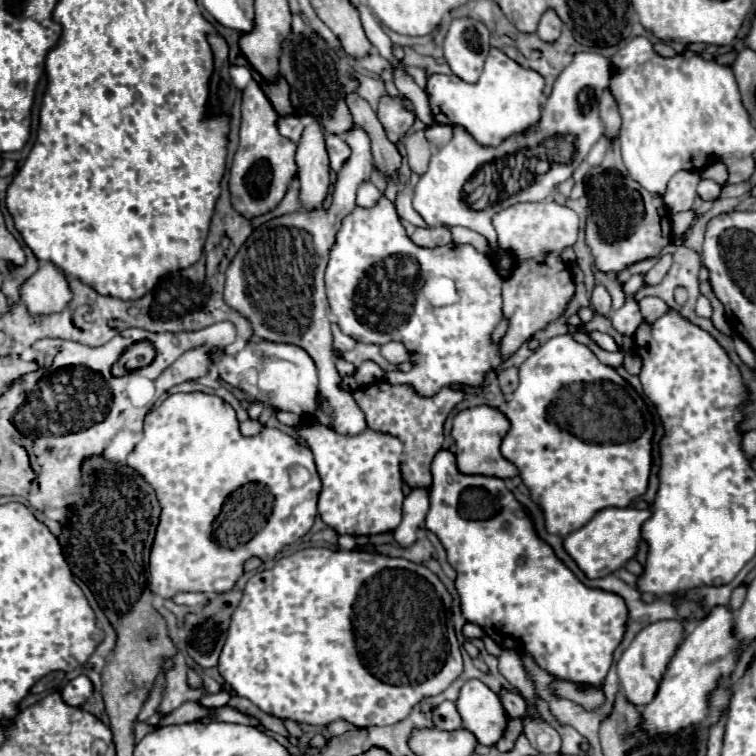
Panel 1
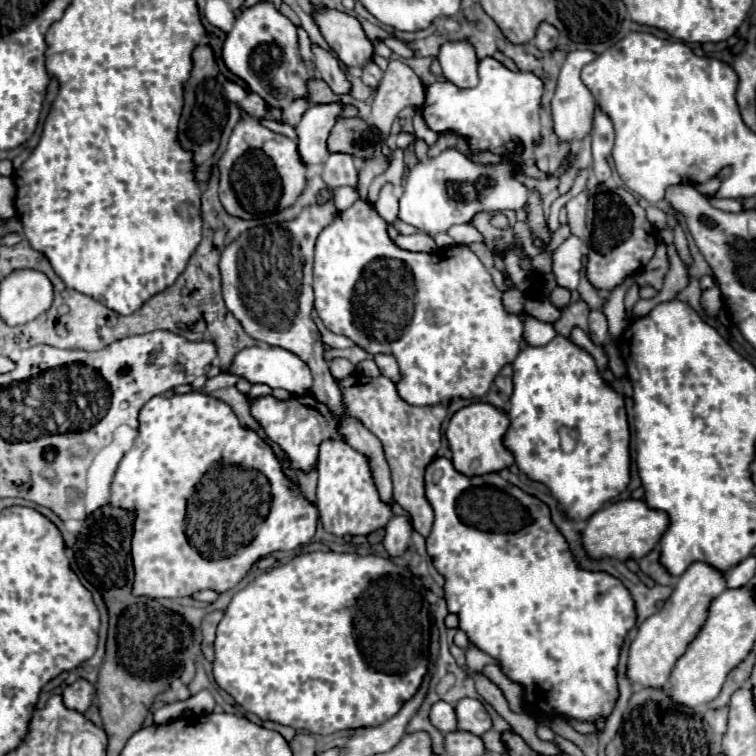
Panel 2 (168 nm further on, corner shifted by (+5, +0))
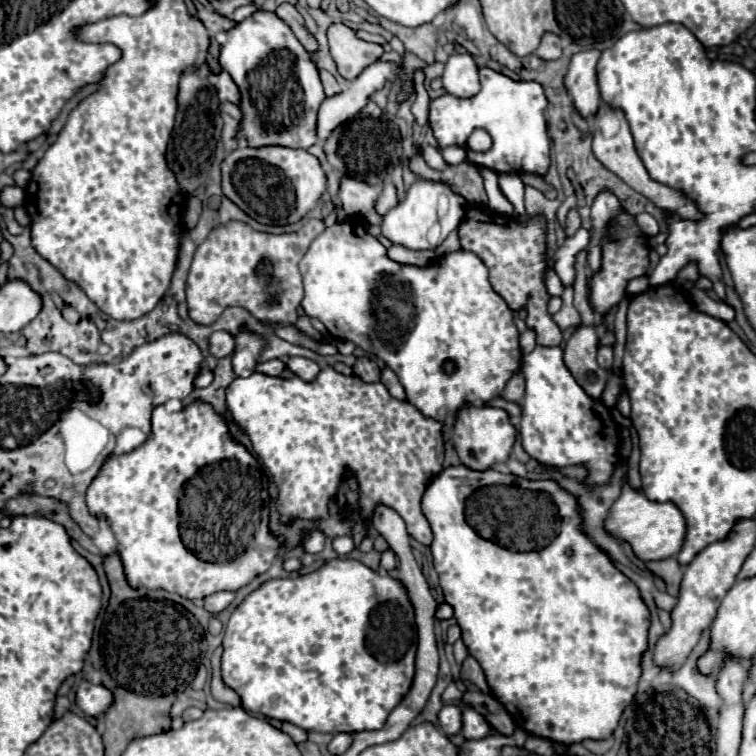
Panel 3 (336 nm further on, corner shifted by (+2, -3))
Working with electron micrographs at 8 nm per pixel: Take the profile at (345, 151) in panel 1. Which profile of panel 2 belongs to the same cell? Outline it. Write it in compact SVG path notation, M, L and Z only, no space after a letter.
M332 152L322 168L322 178L330 190L340 186L356 186L358 170L350 154Z

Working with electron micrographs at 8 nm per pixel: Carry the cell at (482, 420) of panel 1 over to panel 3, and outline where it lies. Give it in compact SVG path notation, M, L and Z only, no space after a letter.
M461 405L455 415L455 429L453 429L453 445L461 463L469 469L487 469L497 461L507 461L511 447L515 443L517 429L509 423L509 415L497 407L475 407L475 405Z

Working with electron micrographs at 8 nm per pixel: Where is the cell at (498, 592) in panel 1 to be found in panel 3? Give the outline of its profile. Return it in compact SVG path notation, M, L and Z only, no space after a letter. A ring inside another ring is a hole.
M461 465L443 469L431 481L421 509L435 537L431 543L433 565L445 601L455 611L461 639L469 655L483 667L491 695L507 709L517 727L565 747L585 739L611 737L637 691L651 613L637 585L583 531L577 497L553 479L531 481L493 469L473 471ZM517 523L521 523L521 543L529 541L525 537L529 537L531 529L535 531L535 549L507 551L507 533L511 531L515 539Z

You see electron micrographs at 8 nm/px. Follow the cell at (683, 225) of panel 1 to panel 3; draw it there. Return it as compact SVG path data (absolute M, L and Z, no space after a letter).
M641 213L641 215L637 215L637 217L635 217L635 221L637 221L639 229L641 229L647 237L651 237L651 235L657 235L657 233L659 233L659 225L657 225L657 221L655 221L651 215Z

